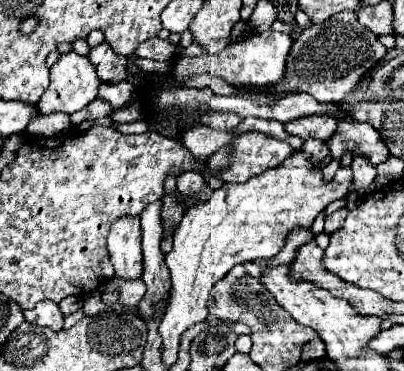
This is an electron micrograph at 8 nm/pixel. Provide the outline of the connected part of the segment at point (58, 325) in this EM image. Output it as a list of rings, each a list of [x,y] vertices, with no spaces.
[[[44,300],[32,310],[24,310],[24,320],[38,324],[38,326],[48,326],[58,332],[58,330],[62,330],[64,316],[62,316],[58,304],[54,304],[52,300]]]

